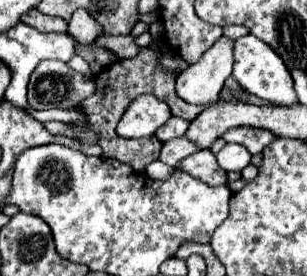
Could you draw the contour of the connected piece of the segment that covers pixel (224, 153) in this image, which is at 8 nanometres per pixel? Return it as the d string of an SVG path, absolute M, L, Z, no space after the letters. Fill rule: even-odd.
M227 143L219 153L217 153L217 161L221 165L221 169L229 171L243 171L249 163L251 163L251 153L237 143Z

